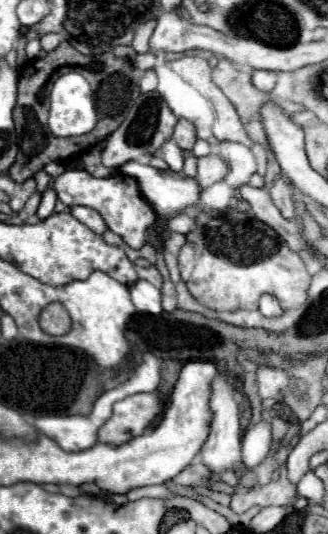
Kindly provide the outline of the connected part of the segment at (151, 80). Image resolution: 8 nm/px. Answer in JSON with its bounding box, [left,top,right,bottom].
[139,69,157,93]

